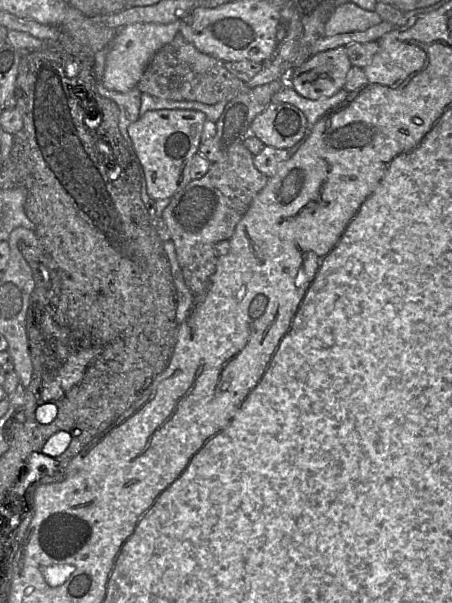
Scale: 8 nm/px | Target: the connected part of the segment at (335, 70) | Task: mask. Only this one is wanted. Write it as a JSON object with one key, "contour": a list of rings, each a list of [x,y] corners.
{"contour":[[[338,47],[310,56],[302,65],[290,70],[286,82],[304,98],[311,100],[329,98],[344,88],[351,67],[345,47]]]}

